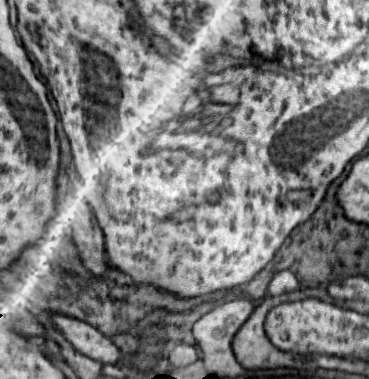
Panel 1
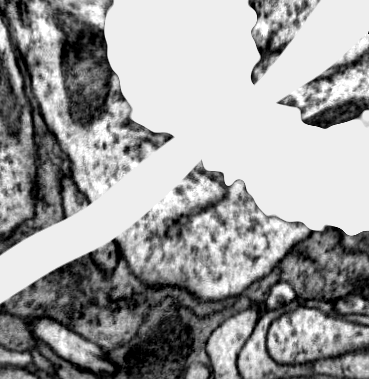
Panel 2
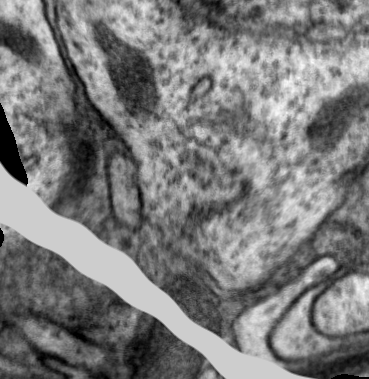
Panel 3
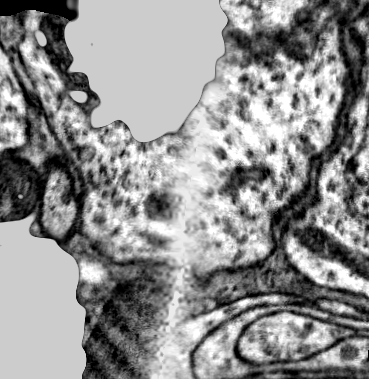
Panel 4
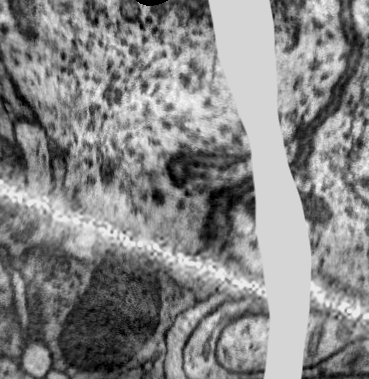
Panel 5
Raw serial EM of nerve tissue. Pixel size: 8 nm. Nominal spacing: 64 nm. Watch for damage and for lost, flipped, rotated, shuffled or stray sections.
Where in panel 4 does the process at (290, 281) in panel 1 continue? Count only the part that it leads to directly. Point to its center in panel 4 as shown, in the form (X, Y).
(191, 334)

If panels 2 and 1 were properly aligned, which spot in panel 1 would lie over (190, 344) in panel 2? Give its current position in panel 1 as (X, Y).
(177, 326)

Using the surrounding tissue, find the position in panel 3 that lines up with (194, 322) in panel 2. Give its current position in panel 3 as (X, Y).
(213, 311)

